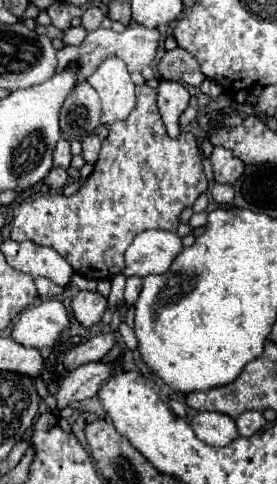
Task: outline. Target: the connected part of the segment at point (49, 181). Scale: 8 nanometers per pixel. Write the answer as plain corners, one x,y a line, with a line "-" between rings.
52,168
50,174
44,178
44,184
52,190
60,190
66,184
66,178
68,178
68,174
64,168

